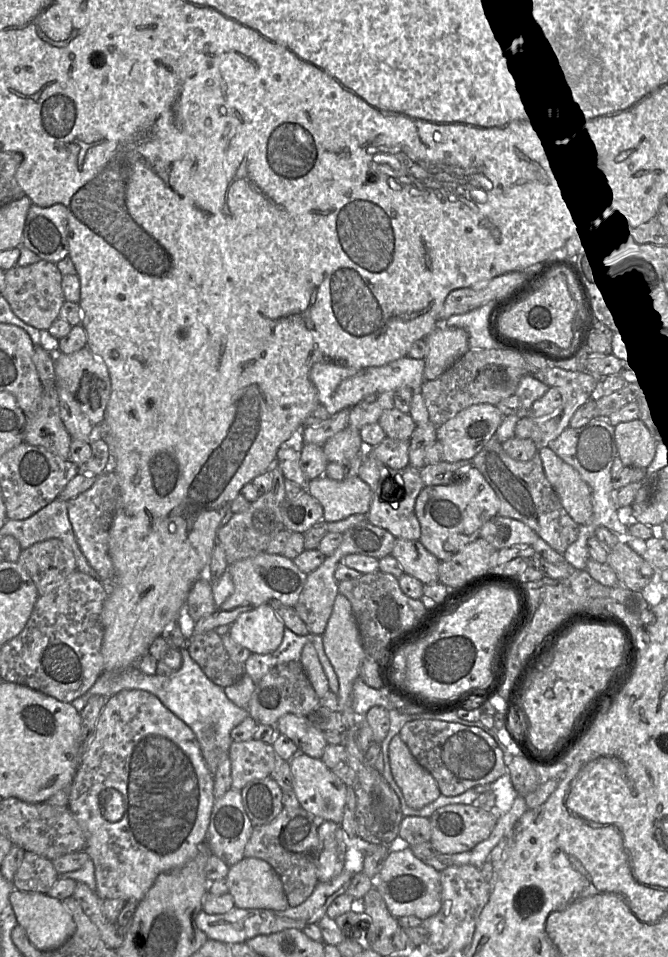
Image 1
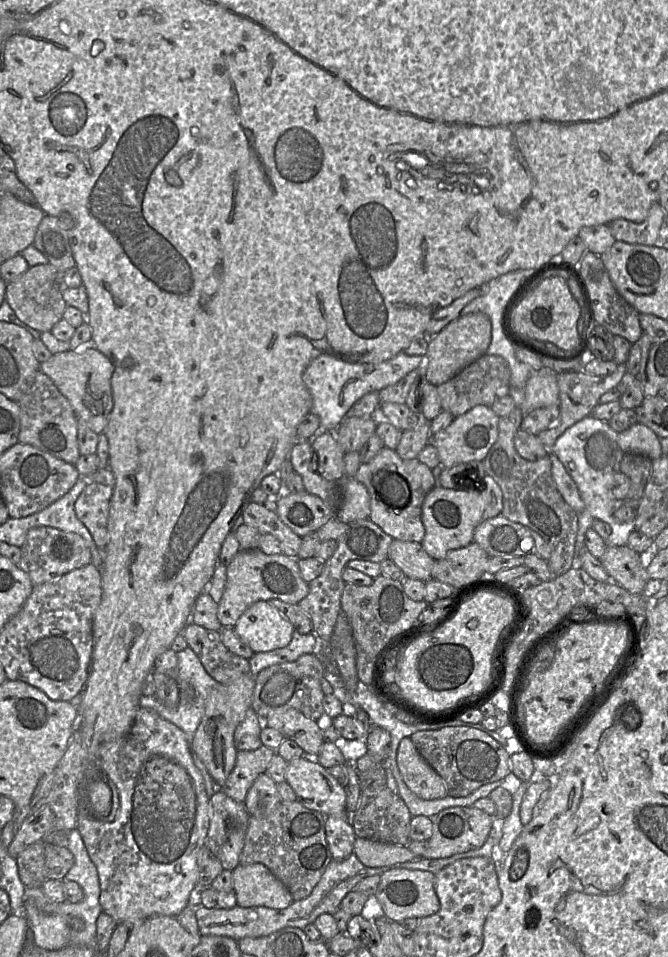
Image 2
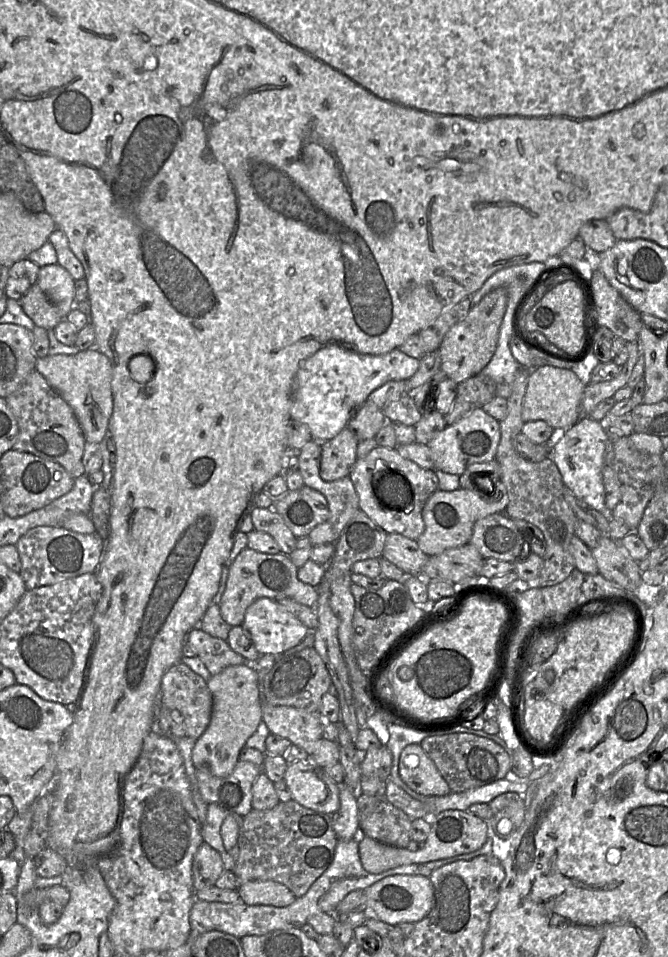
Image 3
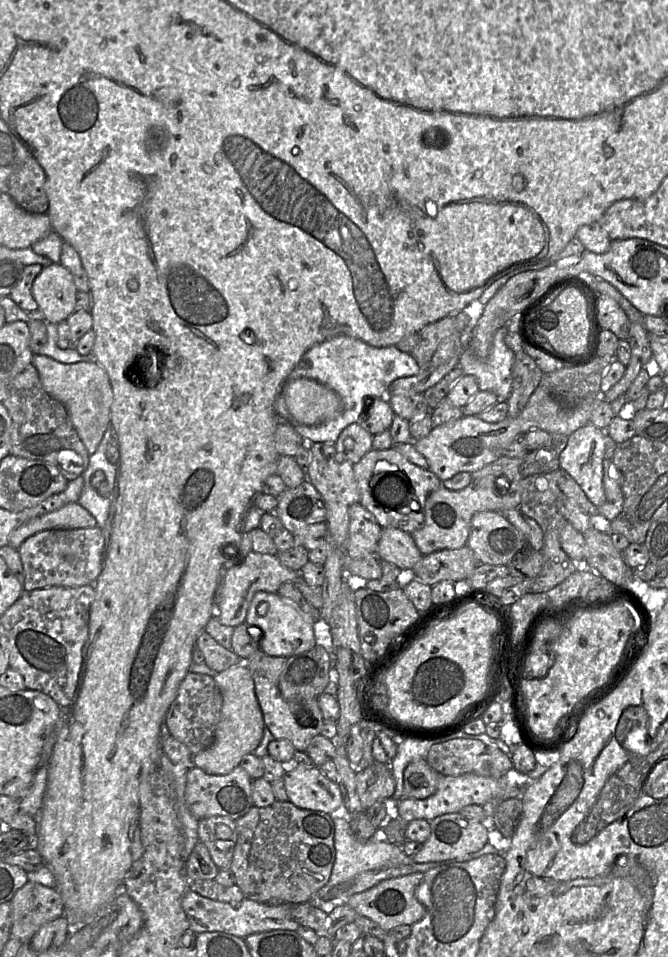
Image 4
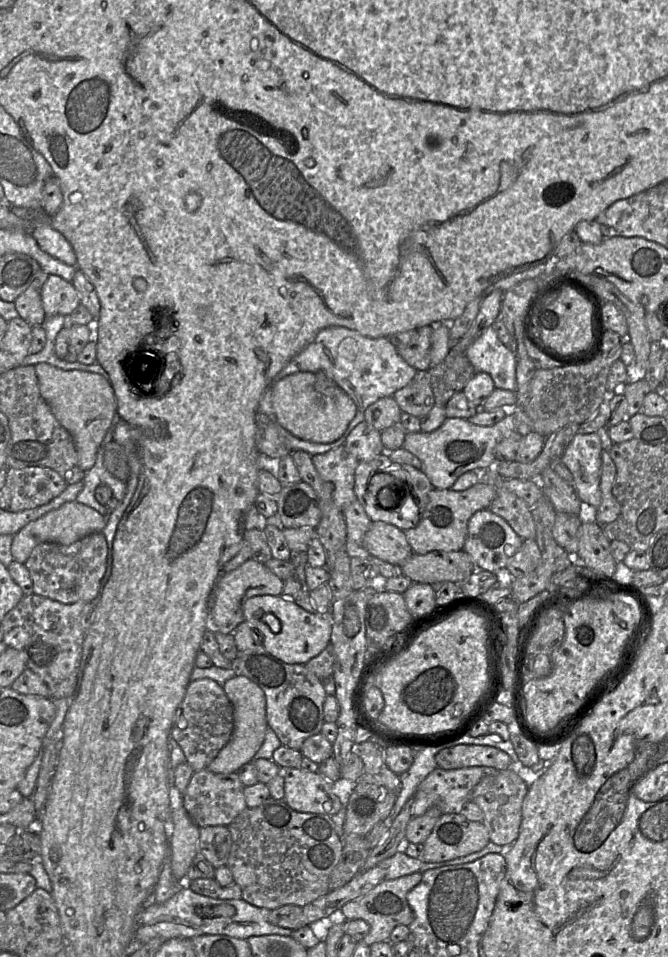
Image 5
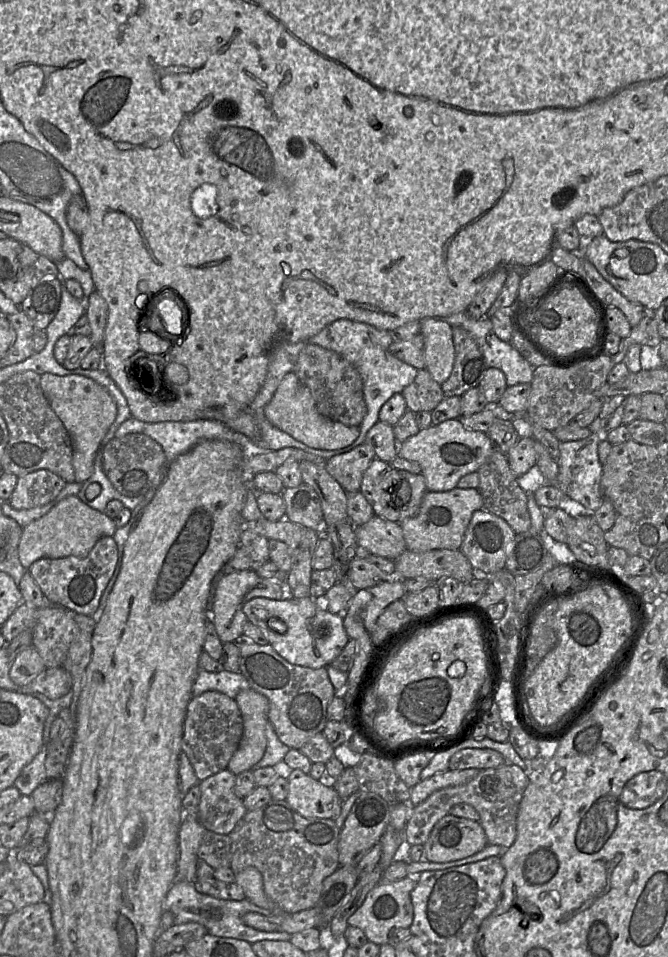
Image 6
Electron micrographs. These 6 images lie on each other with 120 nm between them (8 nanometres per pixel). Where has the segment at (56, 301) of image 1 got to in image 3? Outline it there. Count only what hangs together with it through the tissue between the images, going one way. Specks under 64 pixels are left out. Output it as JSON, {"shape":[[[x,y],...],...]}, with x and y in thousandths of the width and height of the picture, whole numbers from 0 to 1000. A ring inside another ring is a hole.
{"shape":[[[55,296],[49,297],[34,308],[28,318],[52,341],[69,345],[81,344],[94,334],[84,320],[64,306]]]}

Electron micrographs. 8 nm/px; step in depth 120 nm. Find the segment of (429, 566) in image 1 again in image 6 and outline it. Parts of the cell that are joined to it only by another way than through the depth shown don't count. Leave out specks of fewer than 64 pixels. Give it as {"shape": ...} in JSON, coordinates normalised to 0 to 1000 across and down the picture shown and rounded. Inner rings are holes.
{"shape":[[[563,538],[546,548],[531,550],[531,558],[545,579],[593,585],[609,575],[600,548]]]}

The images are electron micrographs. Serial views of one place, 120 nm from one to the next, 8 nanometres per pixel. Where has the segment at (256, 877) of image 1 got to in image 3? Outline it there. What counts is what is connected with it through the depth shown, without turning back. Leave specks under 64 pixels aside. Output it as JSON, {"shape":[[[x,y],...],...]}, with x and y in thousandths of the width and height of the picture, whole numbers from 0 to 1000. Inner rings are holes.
{"shape":[[[406,920],[373,921],[359,925],[355,932],[370,946],[428,948],[445,938],[427,925]]]}

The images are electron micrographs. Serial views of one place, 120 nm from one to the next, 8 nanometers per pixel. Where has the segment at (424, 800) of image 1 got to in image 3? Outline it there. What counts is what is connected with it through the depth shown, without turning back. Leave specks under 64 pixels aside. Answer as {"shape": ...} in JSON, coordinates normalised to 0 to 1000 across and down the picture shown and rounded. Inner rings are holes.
{"shape":[[[612,777],[603,783],[597,808],[617,825],[635,832],[666,832],[677,828],[629,777]]]}

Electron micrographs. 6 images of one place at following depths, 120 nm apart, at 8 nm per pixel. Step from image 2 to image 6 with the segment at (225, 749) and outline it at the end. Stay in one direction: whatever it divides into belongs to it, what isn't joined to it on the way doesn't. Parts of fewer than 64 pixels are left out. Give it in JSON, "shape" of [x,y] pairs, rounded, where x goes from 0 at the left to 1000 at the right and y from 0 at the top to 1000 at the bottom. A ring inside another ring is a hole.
{"shape":[[[377,719],[361,721],[350,731],[362,747],[364,767],[340,804],[356,810],[364,806],[377,805],[395,789],[403,732],[395,726]]]}

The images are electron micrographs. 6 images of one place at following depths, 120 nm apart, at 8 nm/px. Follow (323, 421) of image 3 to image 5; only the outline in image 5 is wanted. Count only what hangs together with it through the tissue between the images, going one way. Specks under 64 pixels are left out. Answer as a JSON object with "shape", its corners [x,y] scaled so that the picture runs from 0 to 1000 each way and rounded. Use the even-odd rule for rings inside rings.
{"shape":[[[490,342],[479,346],[470,356],[439,373],[412,393],[388,420],[386,431],[397,433],[410,441],[416,451],[431,461],[439,472],[452,470],[466,476],[484,474],[493,470],[513,466],[524,451],[536,443],[545,441],[546,428],[555,422],[570,416],[584,415],[593,409],[609,403],[624,390],[626,387],[603,376],[596,370],[594,364],[579,352],[560,354],[543,351],[531,345],[524,345],[516,342]],[[448,389],[485,390],[490,395],[499,397],[504,403],[516,409],[531,421],[531,436],[522,442],[513,456],[501,462],[479,464],[452,460],[431,451],[415,441],[407,423],[407,405],[424,395]]]}

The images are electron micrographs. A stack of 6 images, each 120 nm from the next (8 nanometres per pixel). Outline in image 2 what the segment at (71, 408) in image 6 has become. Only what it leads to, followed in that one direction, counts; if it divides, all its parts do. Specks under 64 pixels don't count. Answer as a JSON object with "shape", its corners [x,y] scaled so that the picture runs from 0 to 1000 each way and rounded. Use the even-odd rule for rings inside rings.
{"shape":[[[132,361],[79,370],[75,375],[60,379],[58,385],[100,416],[114,436],[127,440],[142,452],[153,454],[169,427],[166,396],[171,382],[165,375],[139,361]]]}

